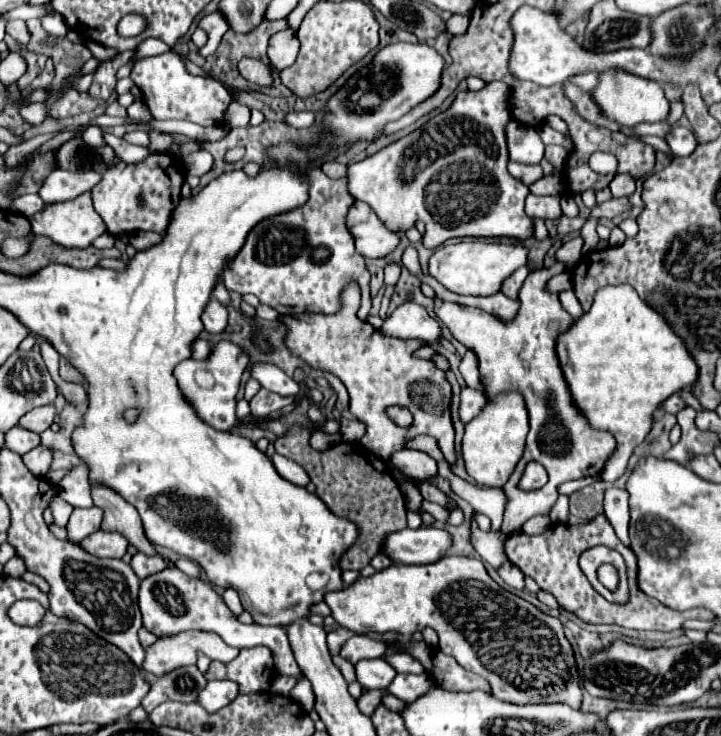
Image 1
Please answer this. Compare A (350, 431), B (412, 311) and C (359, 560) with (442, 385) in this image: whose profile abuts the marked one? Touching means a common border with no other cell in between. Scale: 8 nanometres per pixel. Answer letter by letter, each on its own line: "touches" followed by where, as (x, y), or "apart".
A: touches (365, 427)
B: touches (401, 338)
C: touches (372, 452)

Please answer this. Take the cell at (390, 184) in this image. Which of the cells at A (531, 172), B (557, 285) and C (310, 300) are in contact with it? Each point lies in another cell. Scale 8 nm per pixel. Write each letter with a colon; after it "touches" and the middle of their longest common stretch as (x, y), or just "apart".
A: touches (514, 176)
B: apart
C: touches (349, 189)

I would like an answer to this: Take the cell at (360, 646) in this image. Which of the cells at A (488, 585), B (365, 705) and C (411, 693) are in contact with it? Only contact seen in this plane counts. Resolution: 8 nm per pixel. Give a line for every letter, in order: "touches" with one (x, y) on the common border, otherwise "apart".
A: touches (361, 634)
B: apart
C: apart

